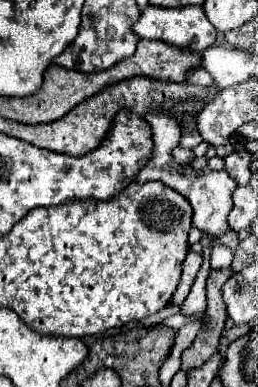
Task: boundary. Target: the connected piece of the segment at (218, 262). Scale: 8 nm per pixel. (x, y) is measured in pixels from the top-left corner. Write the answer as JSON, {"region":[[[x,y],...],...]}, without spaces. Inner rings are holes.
{"region":[[[215,240],[211,254],[211,267],[218,270],[230,267],[233,260],[232,251],[223,246],[218,240]]]}

